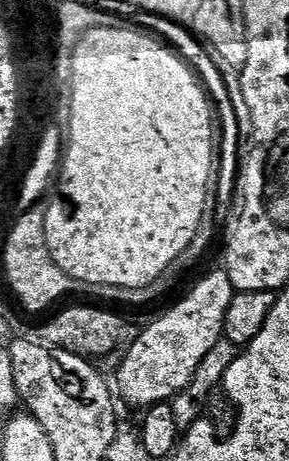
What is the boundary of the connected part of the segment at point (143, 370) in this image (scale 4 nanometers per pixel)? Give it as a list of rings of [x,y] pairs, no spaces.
[[[223,268],[204,276],[186,296],[139,332],[132,349],[119,362],[116,376],[129,408],[165,404],[191,383],[202,359],[223,339],[228,307],[236,294]]]

